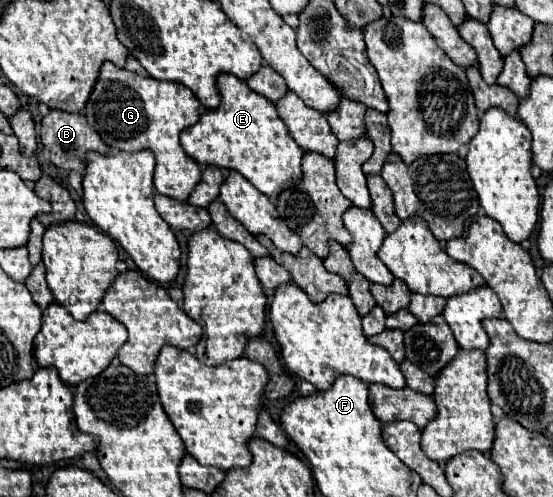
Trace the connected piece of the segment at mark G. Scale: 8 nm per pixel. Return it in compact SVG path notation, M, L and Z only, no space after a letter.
M110 62L102 64L98 84L94 86L94 92L90 94L90 100L86 104L88 124L102 136L102 140L110 148L120 152L154 152L156 192L180 202L188 200L194 186L202 178L200 164L194 162L180 146L180 132L194 126L200 120L200 114L200 102L186 86L142 78Z

